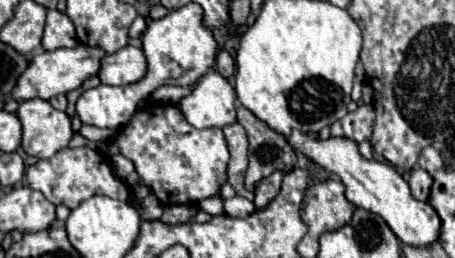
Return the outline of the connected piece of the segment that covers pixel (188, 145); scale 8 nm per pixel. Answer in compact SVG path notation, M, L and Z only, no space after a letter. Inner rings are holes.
M148 102L132 116L130 124L116 134L114 142L120 146L122 156L134 162L140 180L166 206L196 204L204 198L218 196L220 186L228 180L226 166L230 154L222 130L192 128L176 104Z

